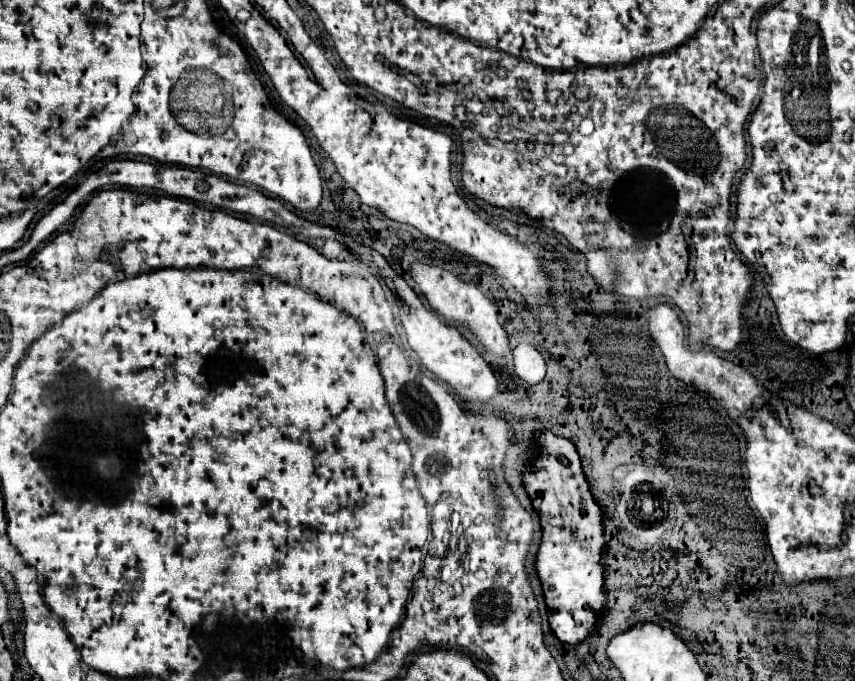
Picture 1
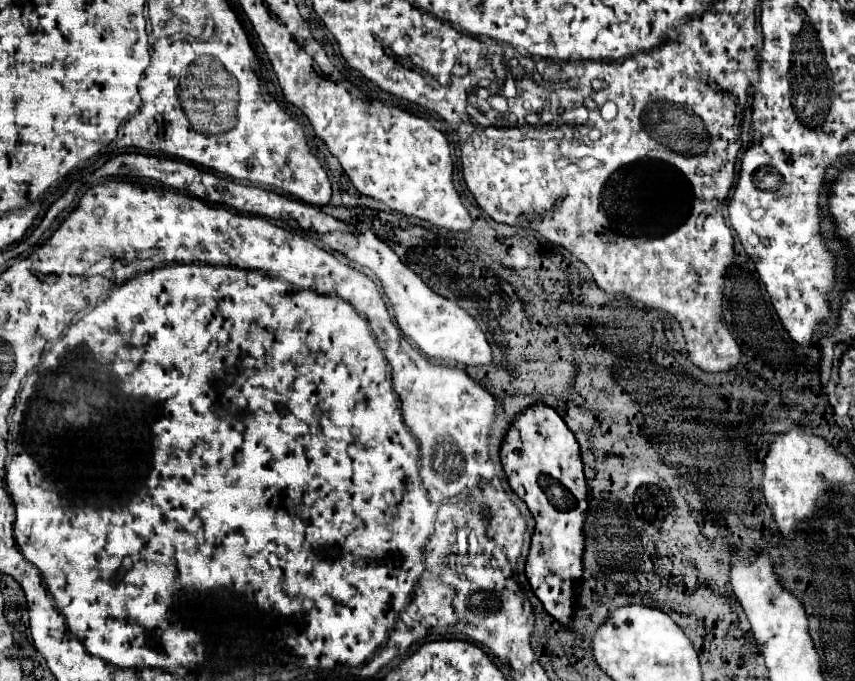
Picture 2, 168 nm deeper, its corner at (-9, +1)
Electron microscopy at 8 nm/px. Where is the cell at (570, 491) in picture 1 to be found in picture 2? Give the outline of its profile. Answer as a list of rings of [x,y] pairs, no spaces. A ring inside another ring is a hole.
[[[546,404],[528,406],[520,412],[510,428],[506,430],[500,444],[500,460],[508,478],[510,488],[516,492],[520,500],[526,502],[536,526],[532,534],[530,552],[526,558],[526,578],[532,586],[536,598],[544,604],[546,612],[554,616],[558,622],[568,624],[572,620],[574,608],[574,592],[576,584],[582,578],[582,550],[584,550],[584,522],[588,514],[586,500],[586,480],[582,472],[580,448],[574,434],[568,430],[566,422],[558,416],[558,412]],[[540,476],[552,476],[558,480],[576,500],[576,506],[570,510],[558,510],[548,494],[538,484]]]

